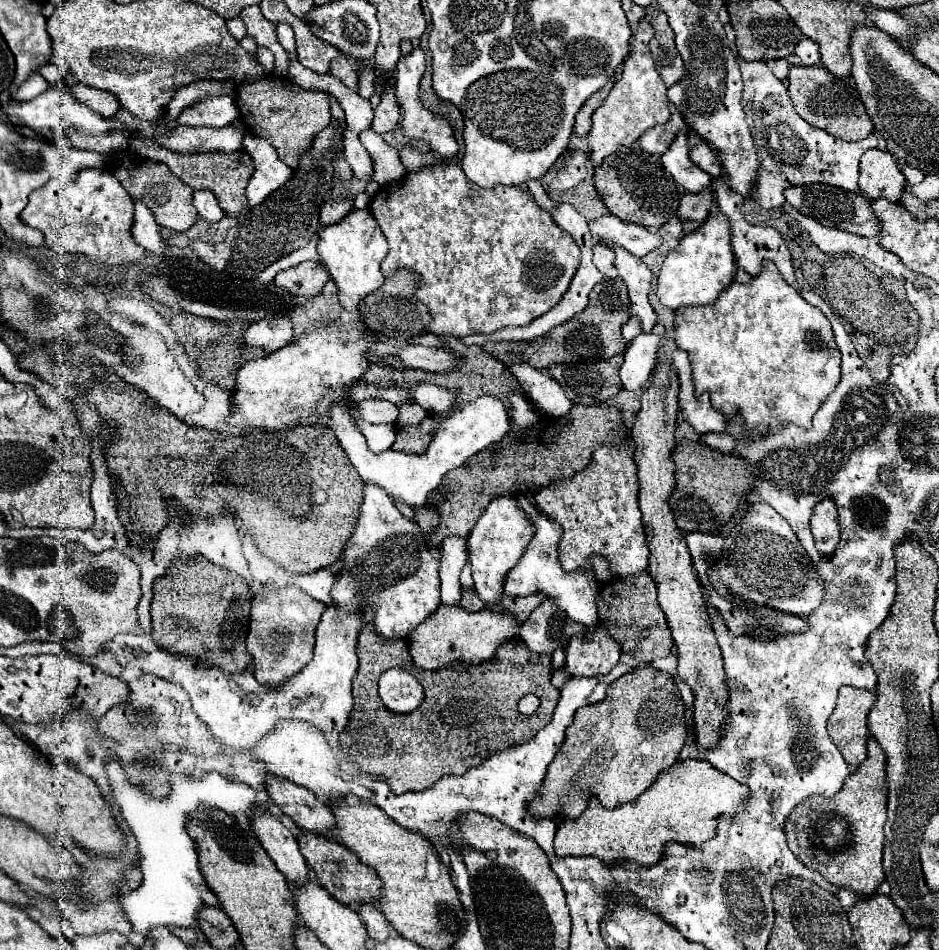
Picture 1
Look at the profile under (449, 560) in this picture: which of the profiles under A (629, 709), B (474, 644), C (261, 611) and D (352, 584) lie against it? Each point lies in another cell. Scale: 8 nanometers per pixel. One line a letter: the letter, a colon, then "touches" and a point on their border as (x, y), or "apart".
A: apart
B: touches (450, 604)
C: apart
D: touches (439, 581)

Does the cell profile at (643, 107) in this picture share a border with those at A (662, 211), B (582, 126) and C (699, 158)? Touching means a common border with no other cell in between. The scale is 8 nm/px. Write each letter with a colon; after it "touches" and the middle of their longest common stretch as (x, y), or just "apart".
A: touches (613, 152)
B: touches (595, 110)
C: apart

